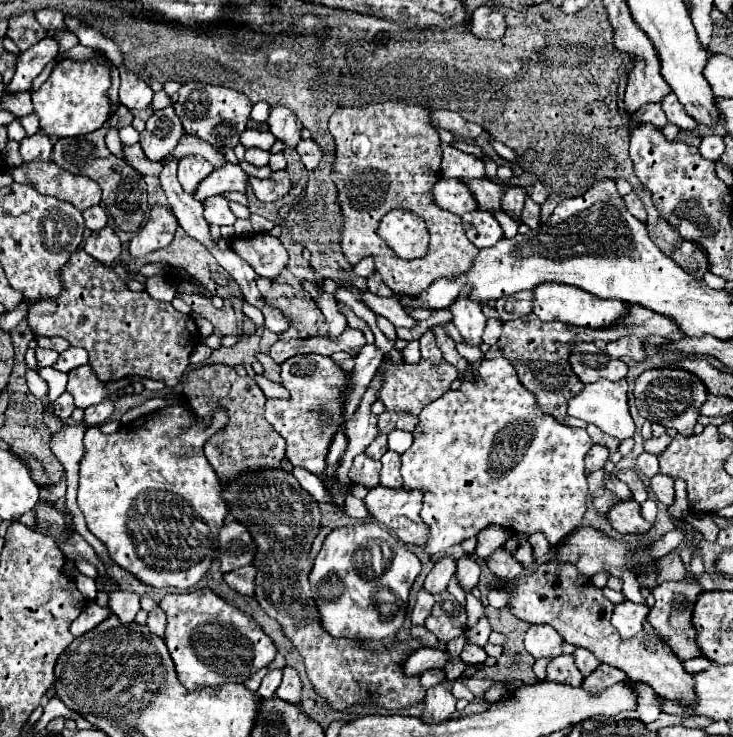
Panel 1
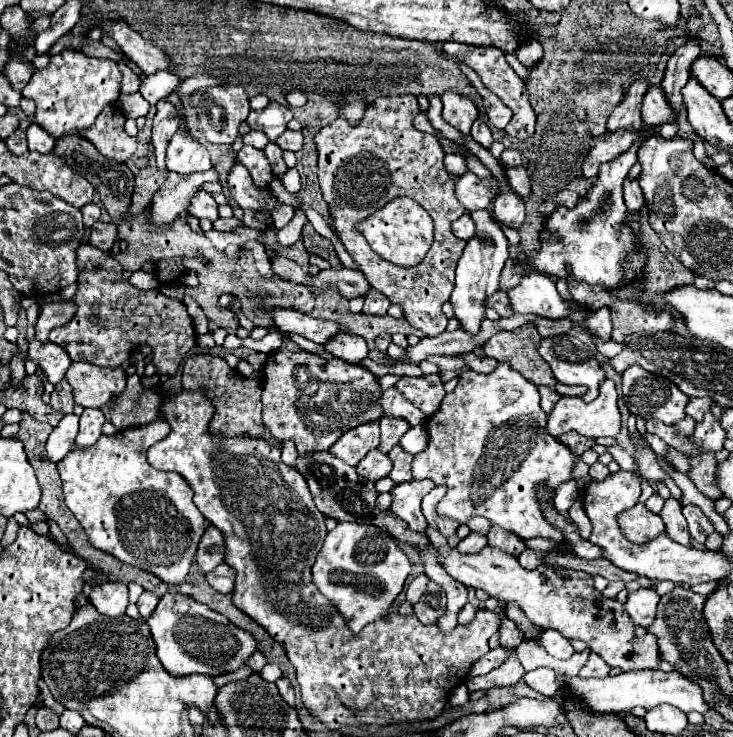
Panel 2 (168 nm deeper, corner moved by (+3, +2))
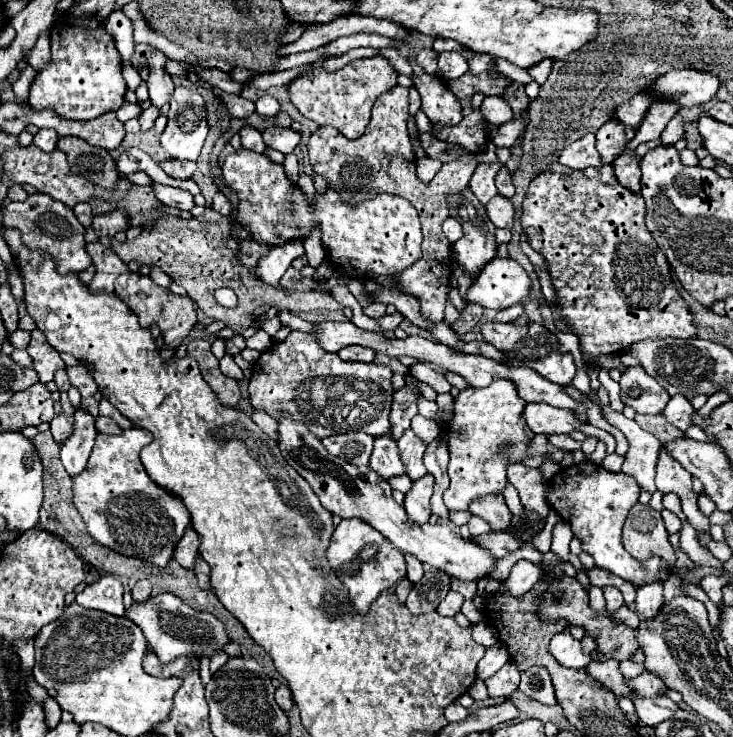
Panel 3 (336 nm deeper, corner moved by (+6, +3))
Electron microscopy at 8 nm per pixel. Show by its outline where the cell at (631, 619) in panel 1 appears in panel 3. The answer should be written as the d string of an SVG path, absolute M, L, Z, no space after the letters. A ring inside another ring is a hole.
M651 583L651 585L643 585L637 589L635 611L639 615L643 615L645 619L651 619L659 613L661 605L663 605L663 585L661 583Z

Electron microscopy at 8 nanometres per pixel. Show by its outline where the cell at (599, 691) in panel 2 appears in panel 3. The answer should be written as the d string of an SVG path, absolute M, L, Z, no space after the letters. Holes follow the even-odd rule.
M643 671L641 675L625 681L627 687L631 689L631 699L651 699L651 697L663 697L667 693L665 681L661 681L661 677L651 671Z

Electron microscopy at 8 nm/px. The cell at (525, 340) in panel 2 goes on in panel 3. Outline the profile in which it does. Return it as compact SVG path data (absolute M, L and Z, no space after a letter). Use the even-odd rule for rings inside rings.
M485 323L481 333L483 339L495 345L499 351L509 351L519 343L519 339L527 335L527 327L517 327L511 323Z

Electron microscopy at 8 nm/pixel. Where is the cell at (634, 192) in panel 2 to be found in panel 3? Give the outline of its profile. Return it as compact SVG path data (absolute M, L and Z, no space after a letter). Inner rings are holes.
M625 151L619 161L613 163L613 169L615 169L615 175L617 175L617 181L629 189L631 193L639 193L639 179L641 179L641 169L639 169L639 161L641 157L635 155L635 151Z

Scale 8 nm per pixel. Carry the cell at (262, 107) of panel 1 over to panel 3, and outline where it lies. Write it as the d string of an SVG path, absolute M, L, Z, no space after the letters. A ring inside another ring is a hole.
M263 95L263 97L259 97L255 105L257 105L257 113L259 113L259 115L267 115L267 117L271 117L271 115L275 115L275 113L279 111L279 103L277 103L277 99L271 97L271 95Z

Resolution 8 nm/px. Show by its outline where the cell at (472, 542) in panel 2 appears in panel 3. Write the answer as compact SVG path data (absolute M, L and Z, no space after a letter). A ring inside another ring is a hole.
M475 515L469 519L467 527L471 531L471 537L481 537L481 535L487 535L491 531L491 527L481 517L475 517Z

